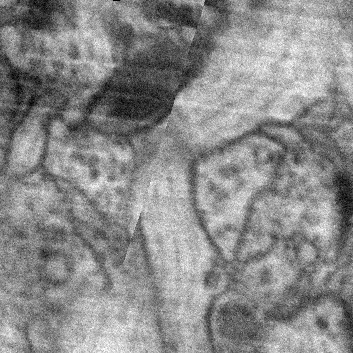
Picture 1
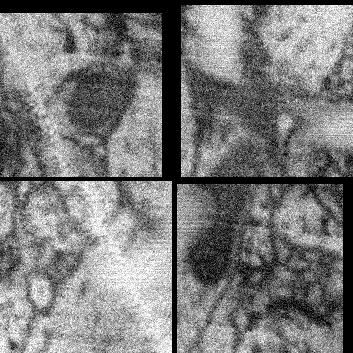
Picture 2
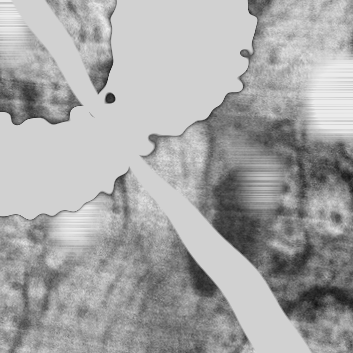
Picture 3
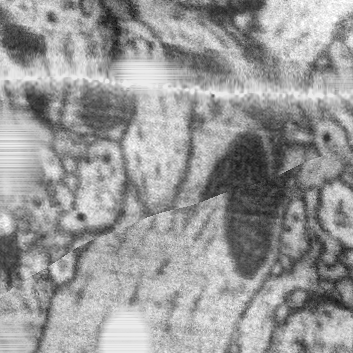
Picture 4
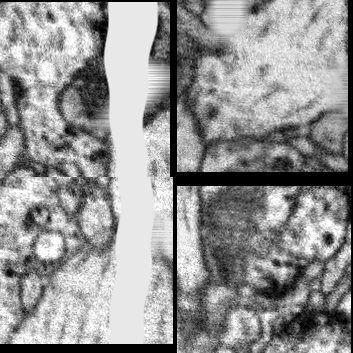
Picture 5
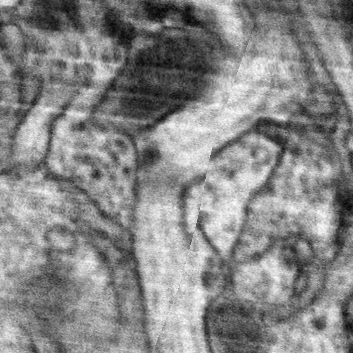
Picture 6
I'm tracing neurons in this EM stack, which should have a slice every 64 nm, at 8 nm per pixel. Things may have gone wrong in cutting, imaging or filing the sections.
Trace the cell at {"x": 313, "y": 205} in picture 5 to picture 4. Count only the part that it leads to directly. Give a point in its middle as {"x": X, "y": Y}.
{"x": 340, "y": 213}

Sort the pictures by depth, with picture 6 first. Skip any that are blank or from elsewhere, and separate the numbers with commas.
6, 1, 5, 3, 2, 4

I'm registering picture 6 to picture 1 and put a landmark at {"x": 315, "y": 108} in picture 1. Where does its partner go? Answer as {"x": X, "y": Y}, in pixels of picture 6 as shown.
{"x": 313, "y": 109}

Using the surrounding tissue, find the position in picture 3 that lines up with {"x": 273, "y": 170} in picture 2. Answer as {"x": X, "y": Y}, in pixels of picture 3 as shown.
{"x": 290, "y": 162}

